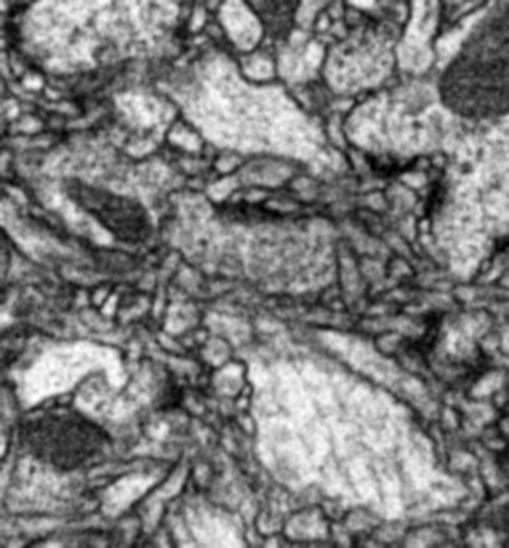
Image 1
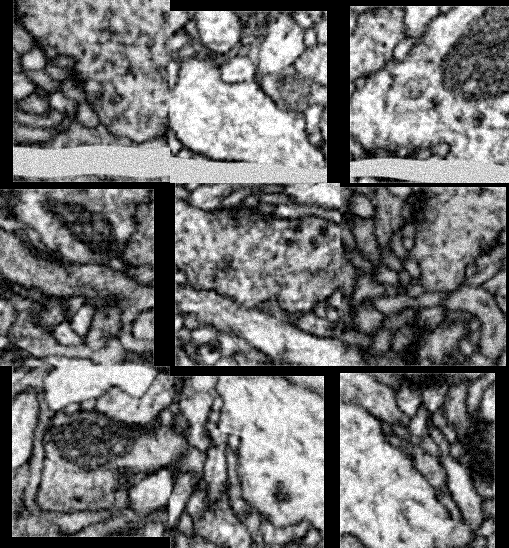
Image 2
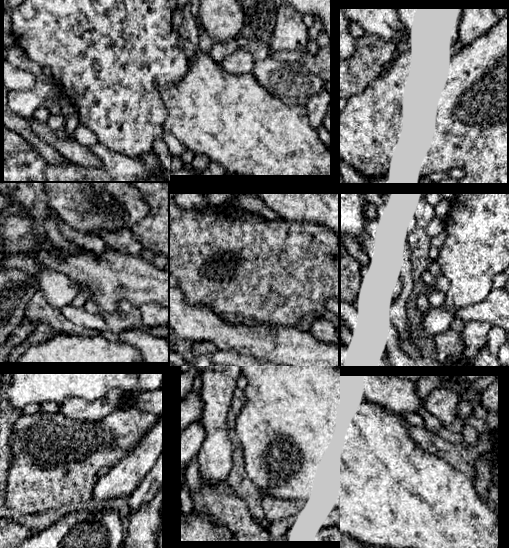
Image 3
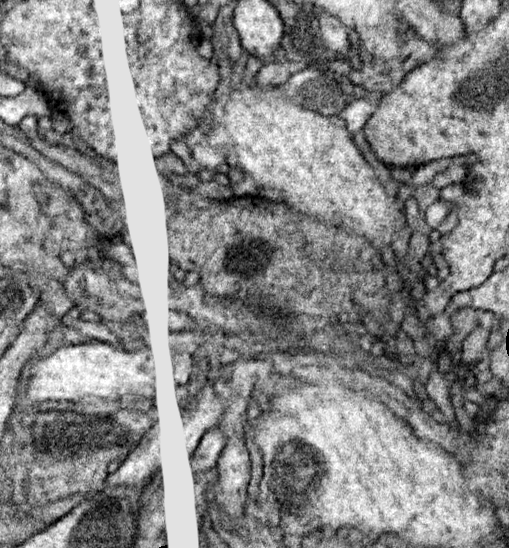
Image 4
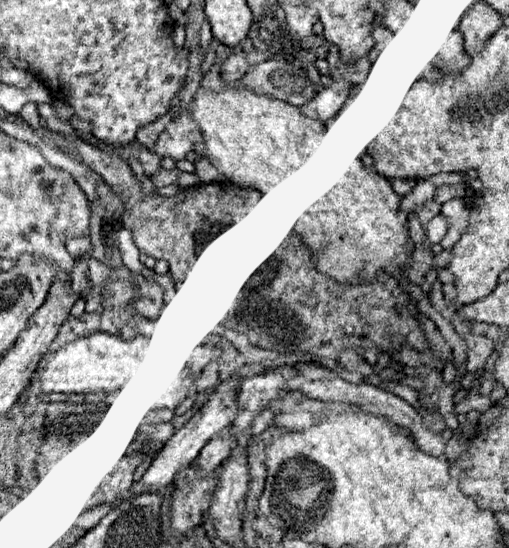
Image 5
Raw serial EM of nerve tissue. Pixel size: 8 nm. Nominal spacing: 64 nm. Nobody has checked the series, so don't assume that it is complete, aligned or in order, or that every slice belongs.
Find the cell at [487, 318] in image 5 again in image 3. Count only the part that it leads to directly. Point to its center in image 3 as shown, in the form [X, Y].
[500, 309]

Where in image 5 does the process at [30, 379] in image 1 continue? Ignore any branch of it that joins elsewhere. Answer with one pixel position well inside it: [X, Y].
[96, 364]

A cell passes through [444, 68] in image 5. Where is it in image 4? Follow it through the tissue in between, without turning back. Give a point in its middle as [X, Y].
[430, 21]

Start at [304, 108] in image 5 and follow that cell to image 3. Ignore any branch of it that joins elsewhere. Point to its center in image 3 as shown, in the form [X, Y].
[317, 105]

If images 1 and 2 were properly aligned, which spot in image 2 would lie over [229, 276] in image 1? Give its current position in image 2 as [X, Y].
[222, 279]

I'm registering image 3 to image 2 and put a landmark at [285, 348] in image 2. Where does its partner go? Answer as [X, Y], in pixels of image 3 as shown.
[276, 347]

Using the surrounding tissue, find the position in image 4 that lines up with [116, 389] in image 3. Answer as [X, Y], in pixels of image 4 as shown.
[128, 385]

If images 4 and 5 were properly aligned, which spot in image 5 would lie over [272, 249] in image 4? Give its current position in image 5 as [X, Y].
[278, 262]

